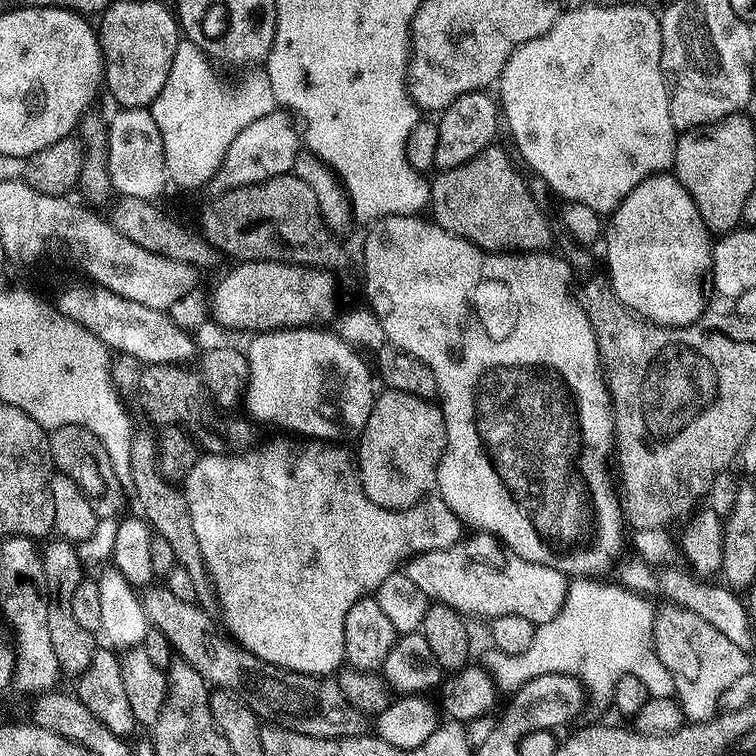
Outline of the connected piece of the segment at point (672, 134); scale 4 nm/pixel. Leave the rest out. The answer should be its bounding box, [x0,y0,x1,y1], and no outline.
[498,4,678,214]

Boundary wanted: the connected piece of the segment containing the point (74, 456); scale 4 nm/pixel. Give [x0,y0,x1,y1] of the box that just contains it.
[50,426,126,517]

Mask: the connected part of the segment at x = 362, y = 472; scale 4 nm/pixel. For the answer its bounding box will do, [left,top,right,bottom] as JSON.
[354,390,446,510]

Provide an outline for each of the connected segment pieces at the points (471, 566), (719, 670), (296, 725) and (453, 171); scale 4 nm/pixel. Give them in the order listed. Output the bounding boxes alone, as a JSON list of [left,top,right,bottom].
[[402,530,569,626],[656,606,750,721],[140,586,370,738],[431,147,552,254]]

